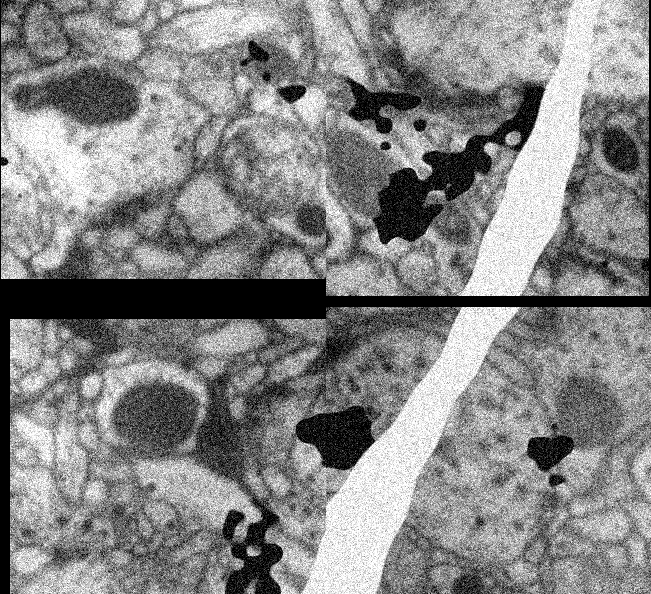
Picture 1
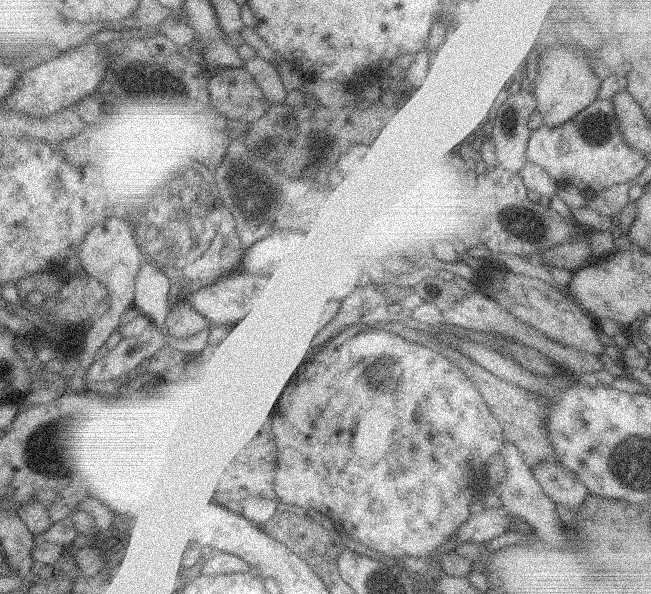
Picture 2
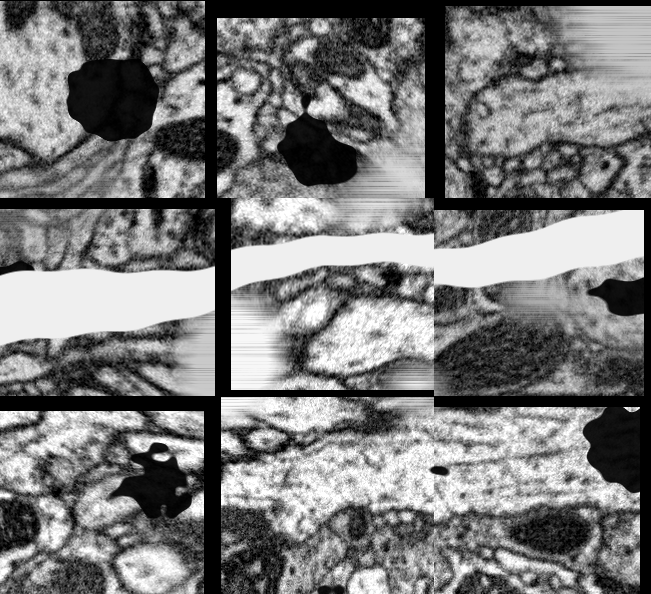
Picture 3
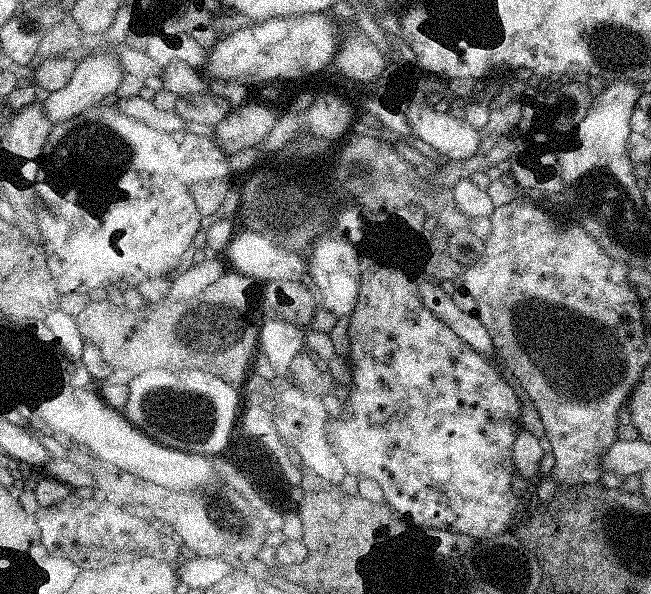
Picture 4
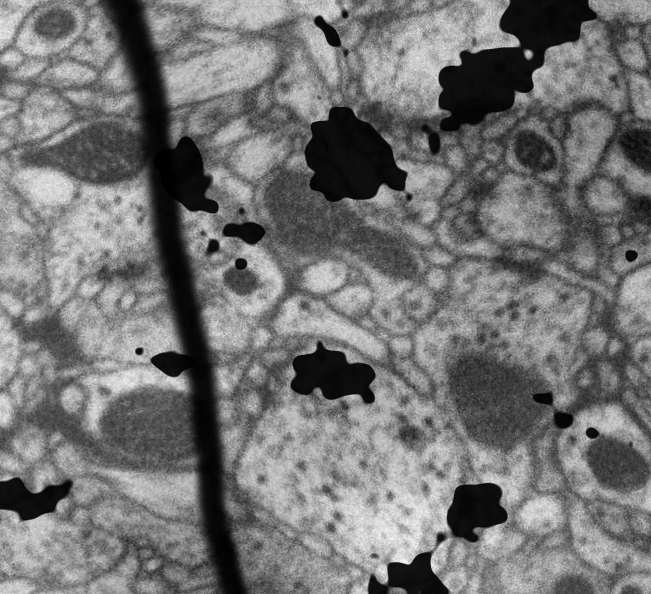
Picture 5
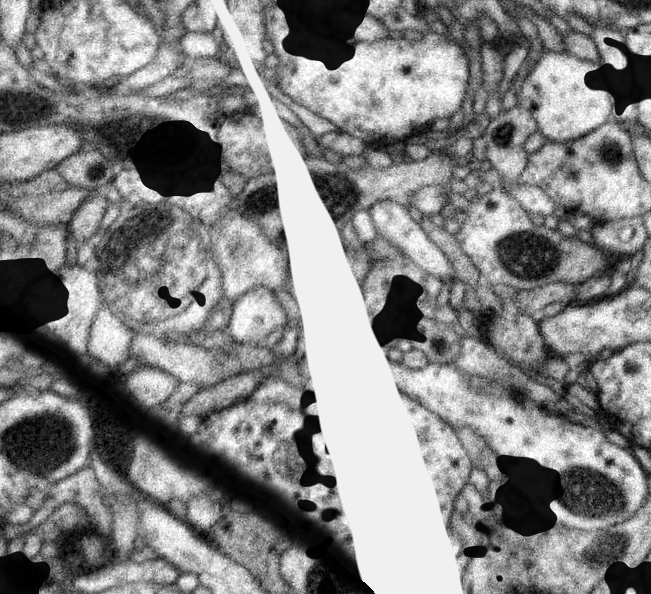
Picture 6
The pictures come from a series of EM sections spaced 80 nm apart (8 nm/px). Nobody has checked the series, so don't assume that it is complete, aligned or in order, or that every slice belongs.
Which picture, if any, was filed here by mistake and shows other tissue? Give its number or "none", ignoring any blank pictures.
3

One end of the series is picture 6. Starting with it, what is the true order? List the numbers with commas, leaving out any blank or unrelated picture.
6, 2, 1, 5, 4

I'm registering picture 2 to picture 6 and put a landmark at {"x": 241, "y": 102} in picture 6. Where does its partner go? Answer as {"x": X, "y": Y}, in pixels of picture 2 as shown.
{"x": 225, "y": 53}

